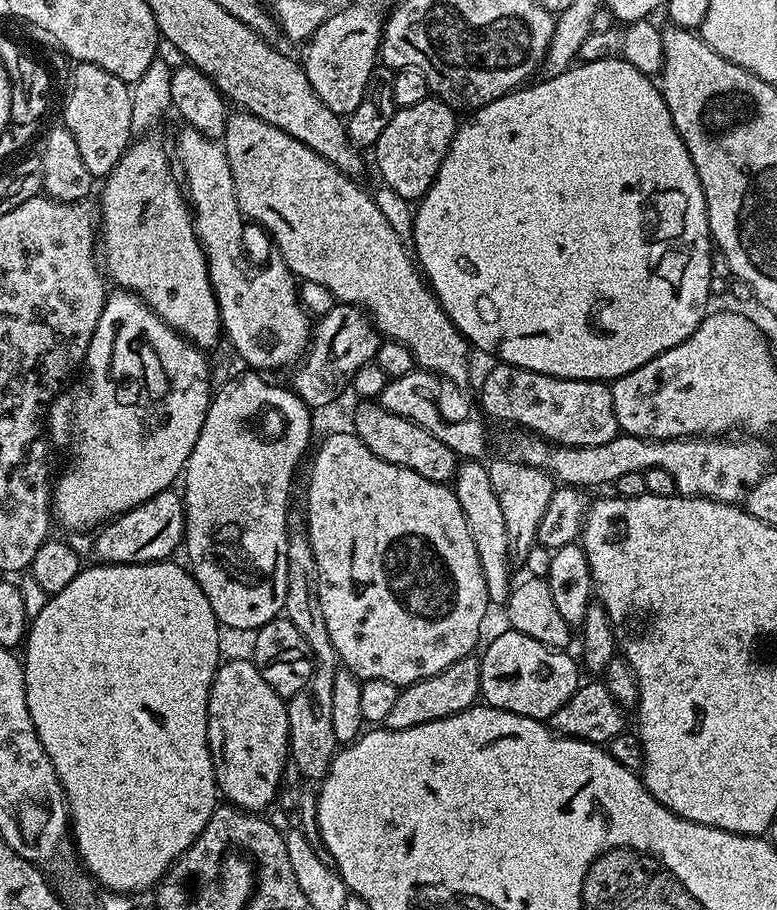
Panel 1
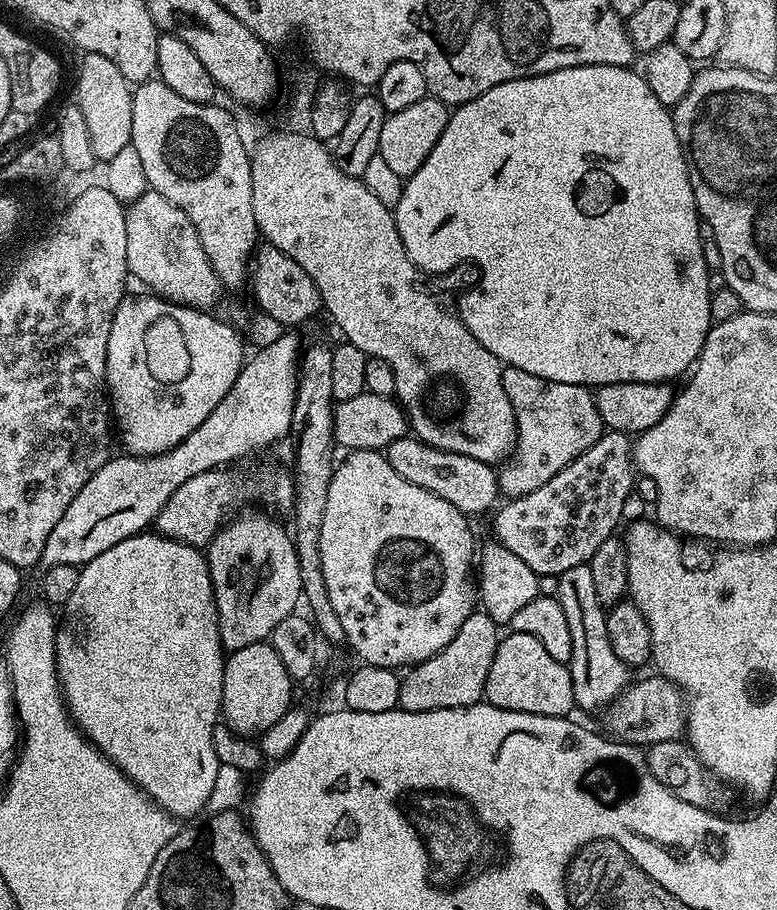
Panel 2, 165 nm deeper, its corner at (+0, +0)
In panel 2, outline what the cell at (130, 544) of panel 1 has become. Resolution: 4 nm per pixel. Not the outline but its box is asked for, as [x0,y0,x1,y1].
[155,468,294,549]

